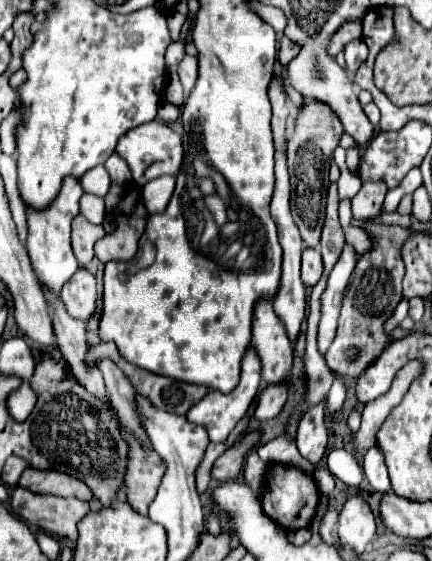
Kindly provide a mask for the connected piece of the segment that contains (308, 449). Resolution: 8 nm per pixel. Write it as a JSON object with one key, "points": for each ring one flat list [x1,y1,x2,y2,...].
{"points":[[323,404,309,408,297,426,297,448,299,454,317,466,327,448,327,426,323,418]]}

